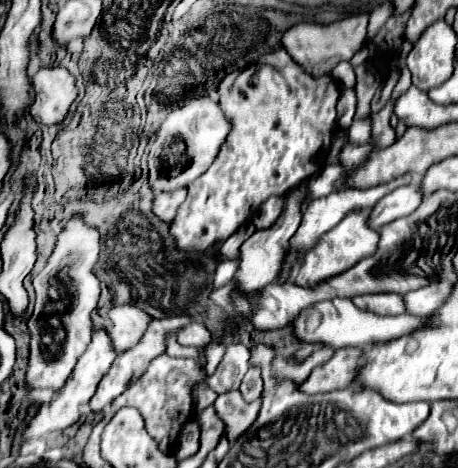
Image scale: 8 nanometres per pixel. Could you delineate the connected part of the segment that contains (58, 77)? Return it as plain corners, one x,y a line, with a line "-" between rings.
40,68
34,76
34,92
36,92
36,100
30,108
30,114
42,126
52,126
52,124
64,122
70,112
70,106
78,98
76,78
66,68

